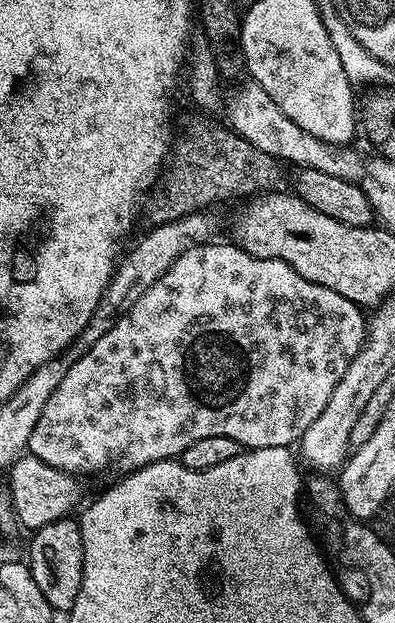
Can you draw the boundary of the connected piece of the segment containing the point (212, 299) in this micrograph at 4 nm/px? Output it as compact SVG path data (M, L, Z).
M235 242L218 243L192 247L181 254L134 302L134 306L130 306L117 317L114 325L90 347L89 352L71 366L54 394L47 399L46 406L38 417L38 424L30 436L27 449L31 455L69 474L100 472L108 463L121 468L119 471L127 474L154 462L179 458L186 446L194 446L194 442L202 442L202 438L234 438L234 442L238 442L245 449L266 446L287 448L300 441L302 434L306 434L306 426L310 426L310 422L314 422L314 418L322 414L326 402L330 402L330 394L334 394L334 386L342 382L346 366L350 366L350 362L364 345L365 313L360 305L350 298L342 298L342 294L334 294L334 290L302 278L302 274L298 274L286 262L274 258L254 258Z

